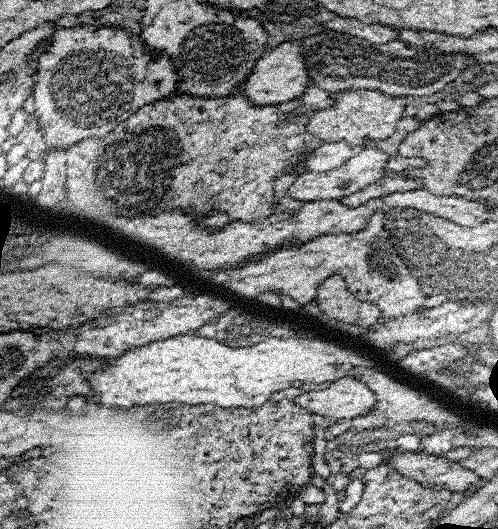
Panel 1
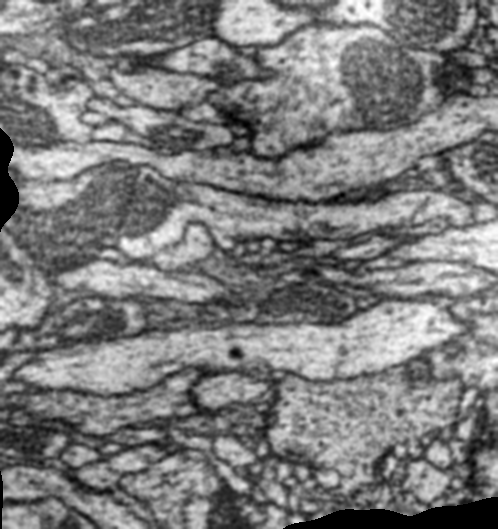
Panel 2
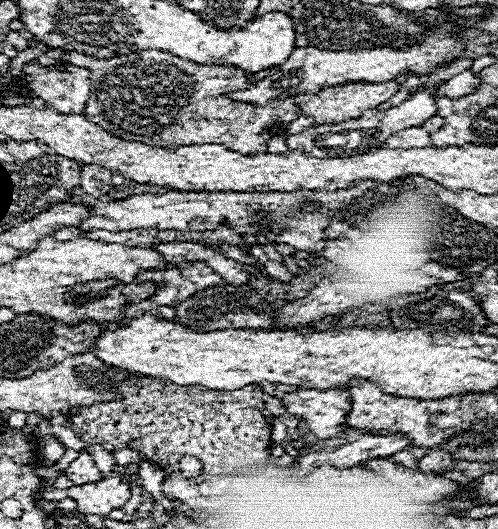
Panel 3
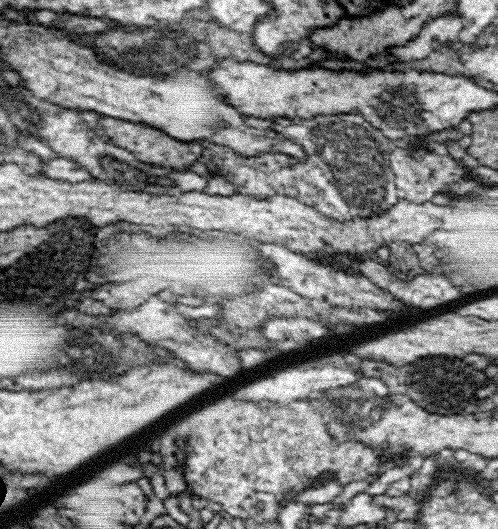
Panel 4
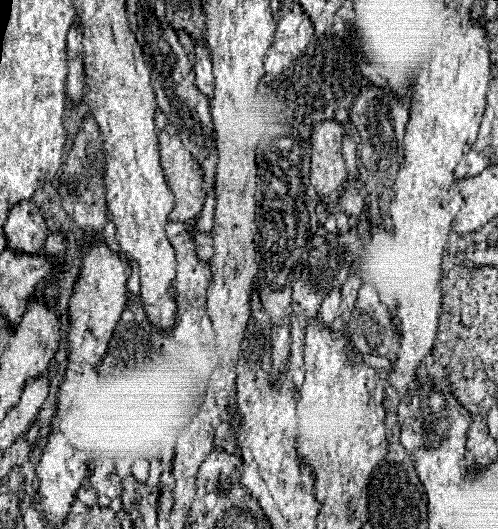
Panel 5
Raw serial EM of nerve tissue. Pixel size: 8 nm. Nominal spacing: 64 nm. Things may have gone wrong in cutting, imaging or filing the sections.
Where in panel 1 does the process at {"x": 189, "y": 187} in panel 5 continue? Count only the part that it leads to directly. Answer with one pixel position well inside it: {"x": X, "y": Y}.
{"x": 355, "y": 115}

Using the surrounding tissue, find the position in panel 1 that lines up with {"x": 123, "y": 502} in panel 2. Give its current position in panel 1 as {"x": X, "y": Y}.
{"x": 446, "y": 516}

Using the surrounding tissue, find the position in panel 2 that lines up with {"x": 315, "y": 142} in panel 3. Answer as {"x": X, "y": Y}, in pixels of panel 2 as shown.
{"x": 203, "y": 135}

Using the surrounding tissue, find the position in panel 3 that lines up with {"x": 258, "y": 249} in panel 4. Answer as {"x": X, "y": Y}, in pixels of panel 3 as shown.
{"x": 243, "y": 198}

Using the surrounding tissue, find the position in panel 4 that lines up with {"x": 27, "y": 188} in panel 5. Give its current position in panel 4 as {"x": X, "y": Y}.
{"x": 188, "y": 3}

